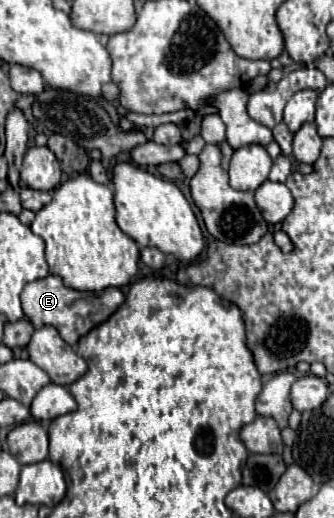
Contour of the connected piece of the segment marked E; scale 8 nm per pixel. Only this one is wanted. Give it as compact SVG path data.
M47 276L43 280L35 280L27 284L27 288L23 288L21 292L23 312L31 320L31 324L35 328L47 324L55 326L63 336L63 340L67 340L67 344L71 346L75 346L81 336L85 336L91 328L95 328L95 324L107 320L107 316L111 316L111 312L115 312L115 308L119 308L123 300L125 296L119 288L105 288L103 292L75 292L73 288L67 288L59 276Z

